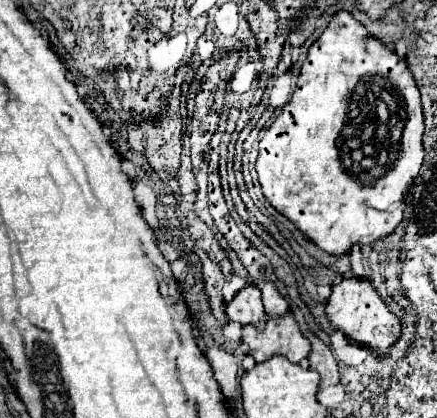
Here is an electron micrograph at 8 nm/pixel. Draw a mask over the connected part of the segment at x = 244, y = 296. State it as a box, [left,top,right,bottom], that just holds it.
[226,283,266,329]

